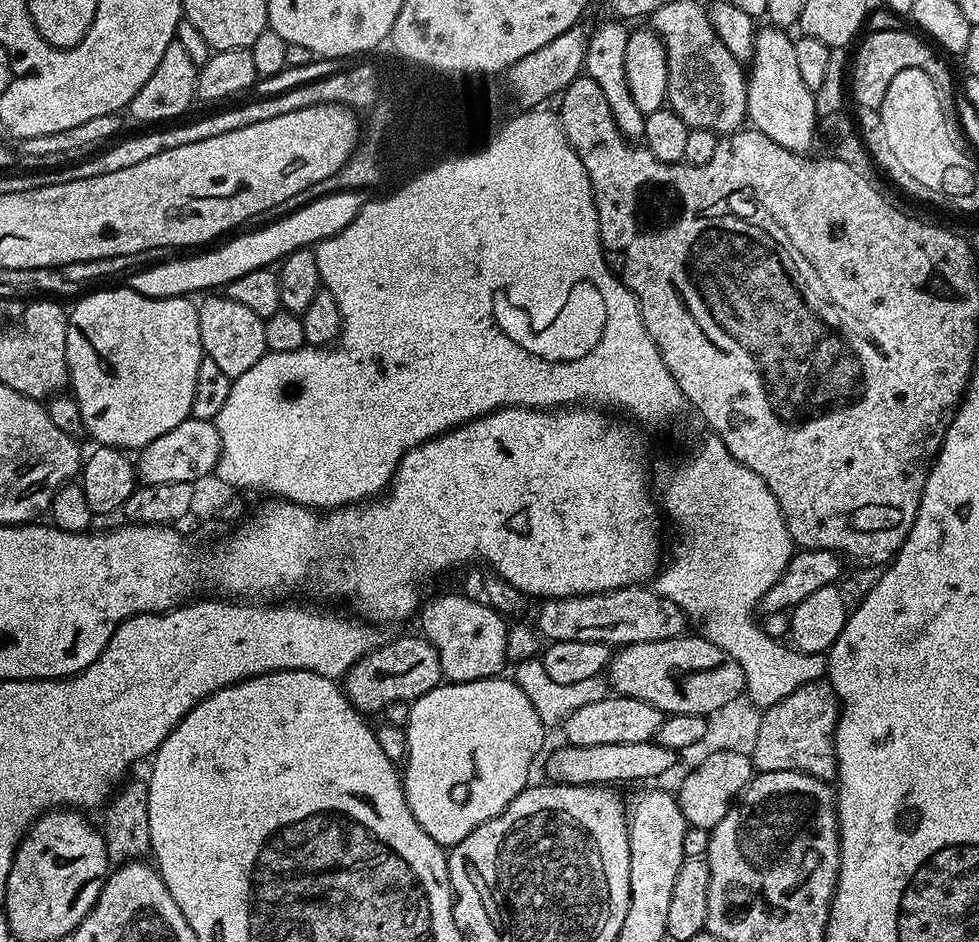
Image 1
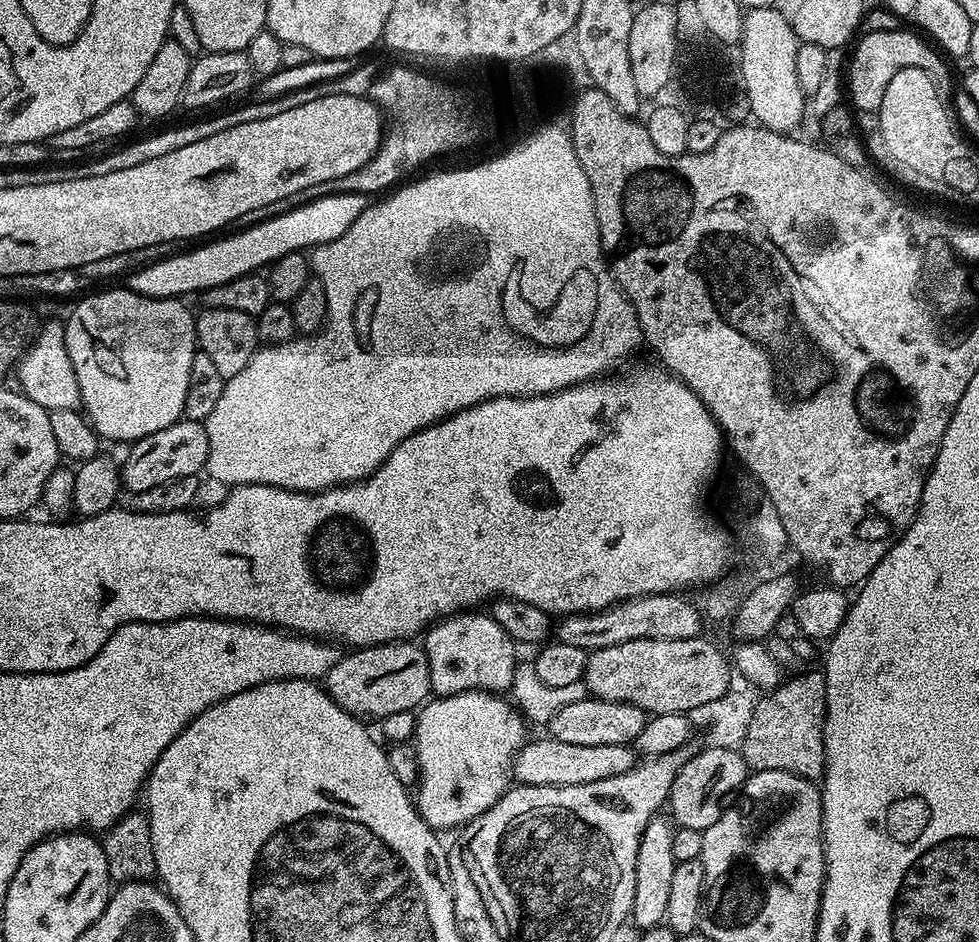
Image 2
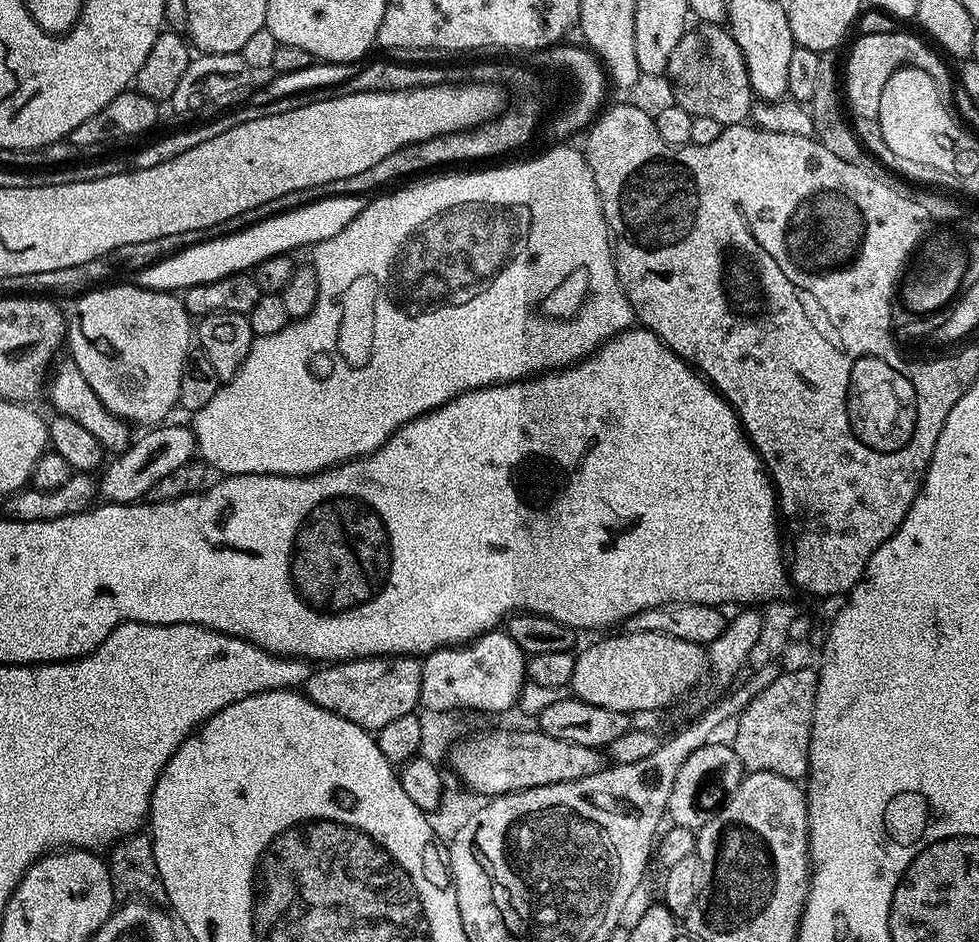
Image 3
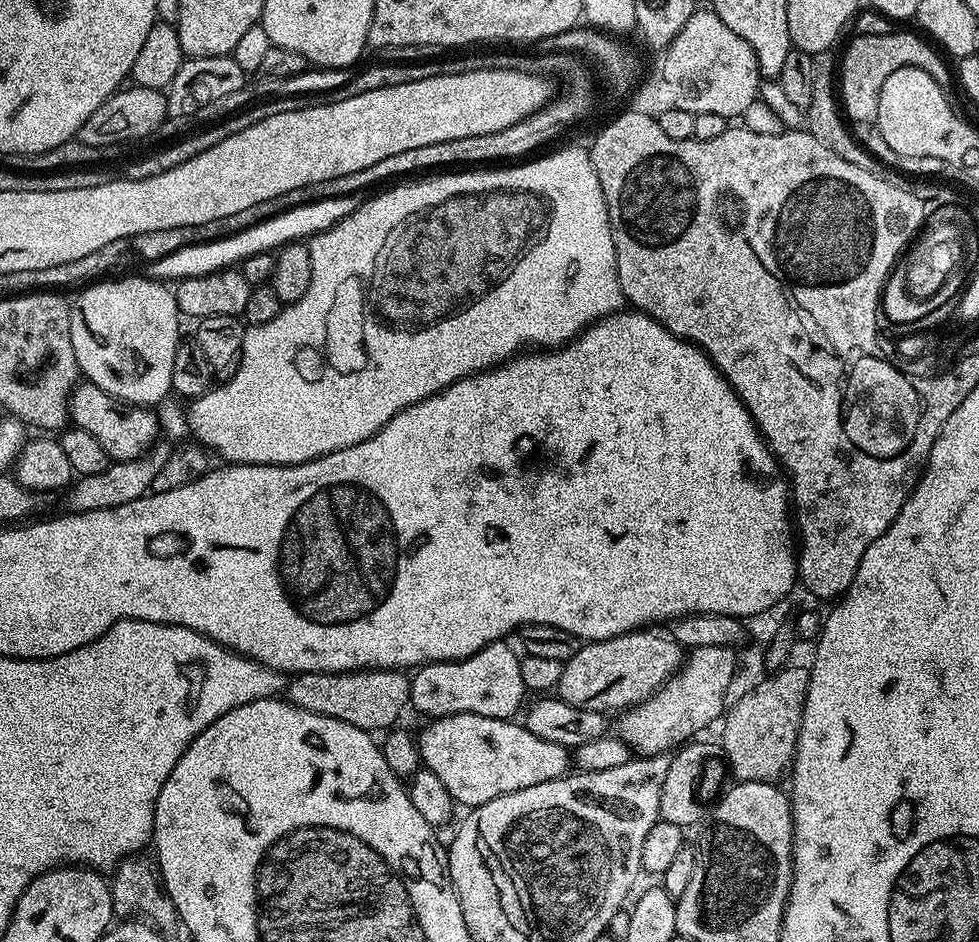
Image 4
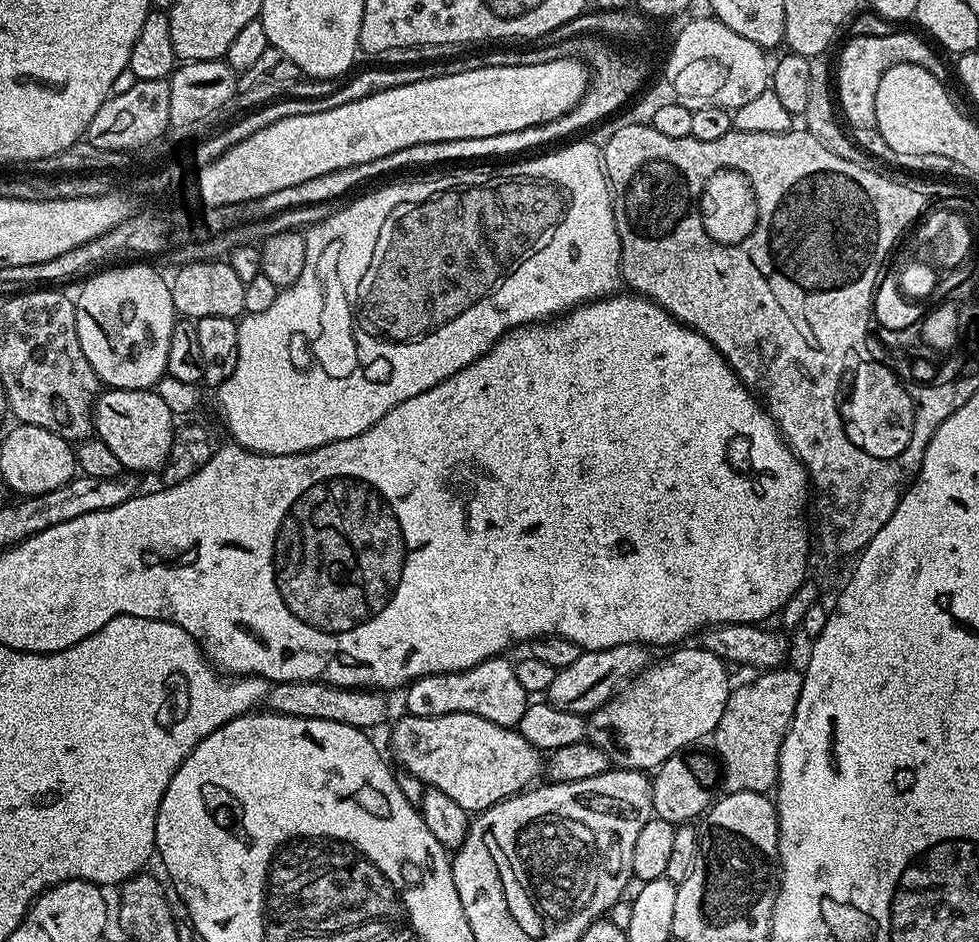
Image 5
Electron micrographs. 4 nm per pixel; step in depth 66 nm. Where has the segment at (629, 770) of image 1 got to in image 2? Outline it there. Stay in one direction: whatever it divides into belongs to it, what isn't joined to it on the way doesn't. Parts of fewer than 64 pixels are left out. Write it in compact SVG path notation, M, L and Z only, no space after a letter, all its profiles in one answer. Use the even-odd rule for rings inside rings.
M551 738L529 739L514 757L514 776L520 784L534 786L578 786L582 782L596 782L612 778L614 774L626 774L638 763L635 747L627 744L614 746L574 746L570 742L558 742Z

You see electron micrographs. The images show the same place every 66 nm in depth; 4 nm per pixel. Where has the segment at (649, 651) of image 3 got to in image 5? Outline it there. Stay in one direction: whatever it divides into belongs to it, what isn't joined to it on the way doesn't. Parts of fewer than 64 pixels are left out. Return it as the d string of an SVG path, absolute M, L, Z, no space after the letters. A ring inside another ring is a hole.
M623 644L597 652L581 651L580 657L571 666L557 670L554 682L550 682L546 693L547 703L553 704L558 710L570 710L581 714L597 712L611 696L615 696L633 676L639 676L650 663L649 649L643 644Z

